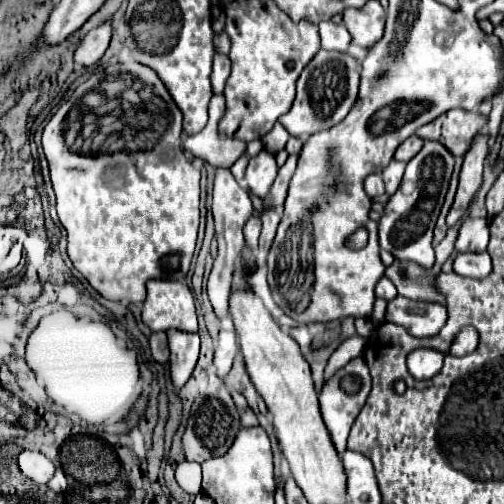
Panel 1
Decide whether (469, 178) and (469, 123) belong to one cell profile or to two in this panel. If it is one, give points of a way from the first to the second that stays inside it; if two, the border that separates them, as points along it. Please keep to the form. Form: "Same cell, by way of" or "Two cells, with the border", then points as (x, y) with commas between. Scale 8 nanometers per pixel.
Two cells, with the border (466, 153), (470, 151), (470, 147), (472, 147), (472, 143), (475, 139), (475, 136), (478, 136), (481, 133), (481, 130), (485, 129)

